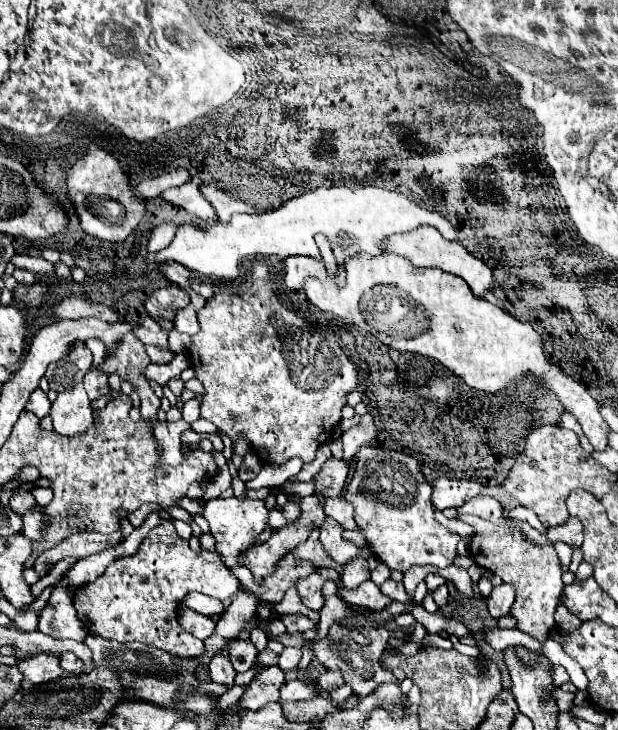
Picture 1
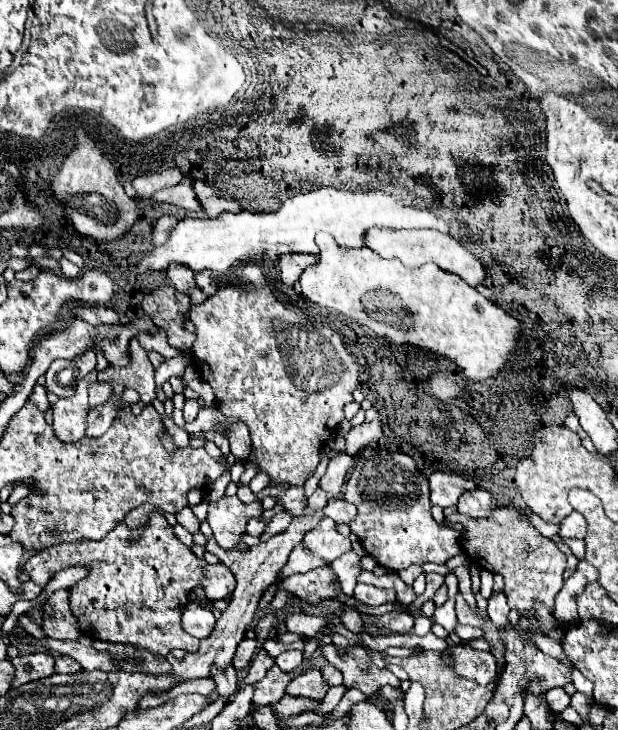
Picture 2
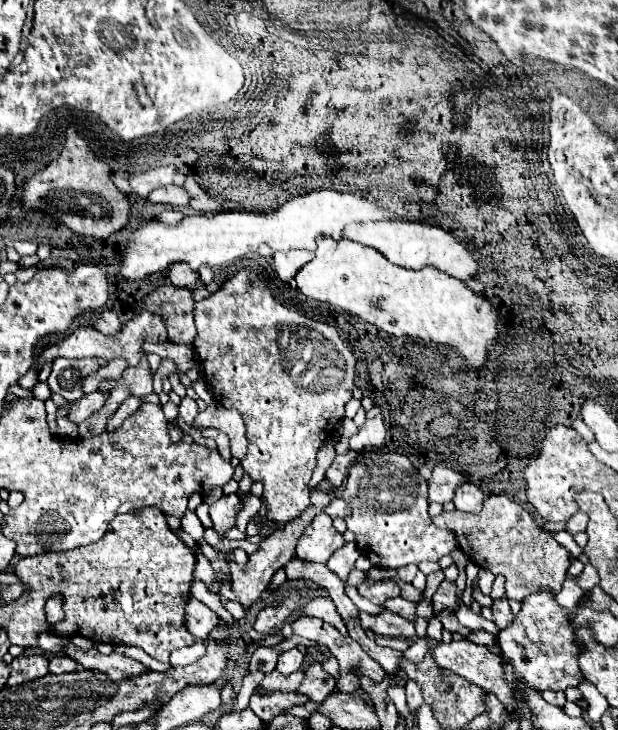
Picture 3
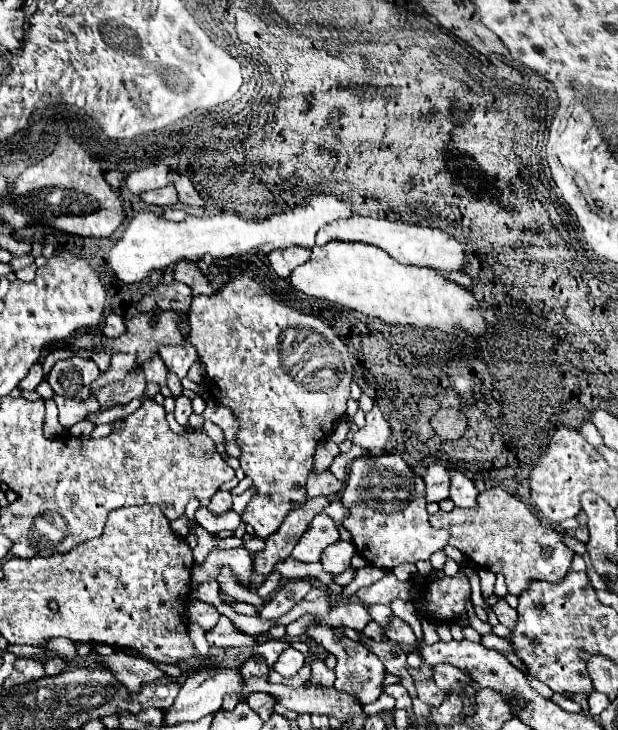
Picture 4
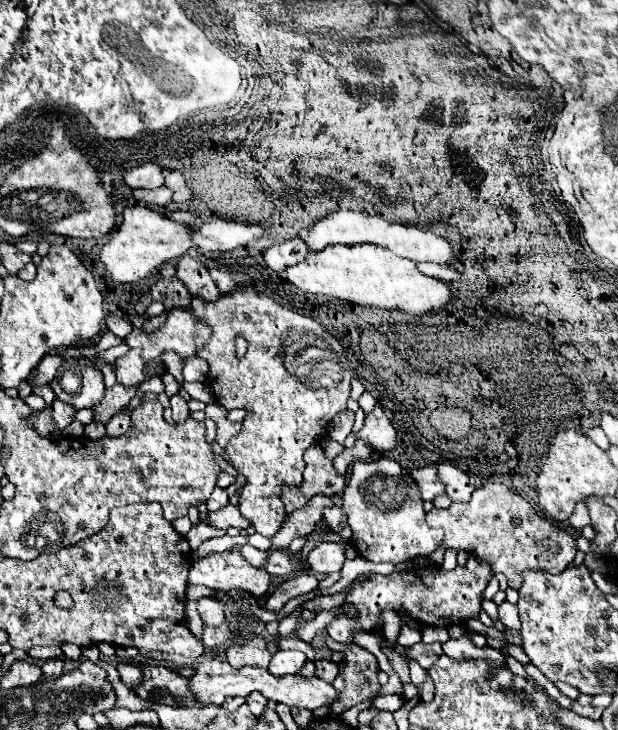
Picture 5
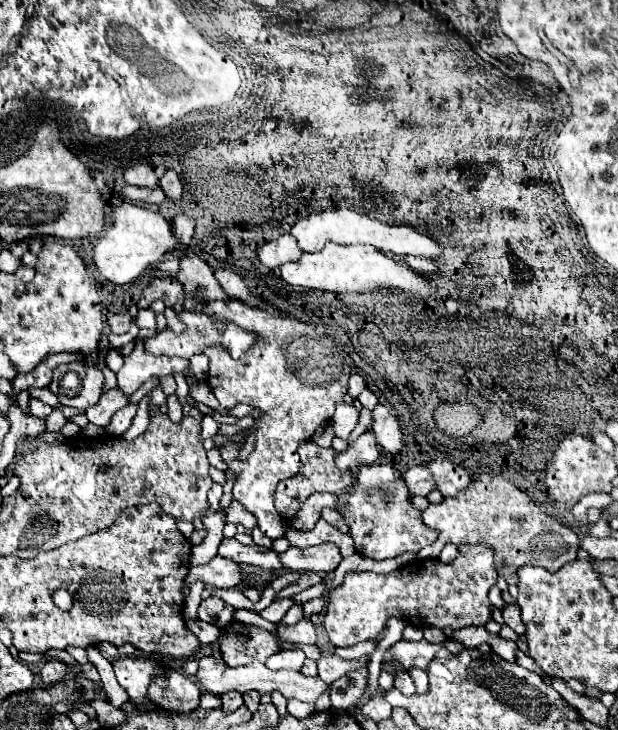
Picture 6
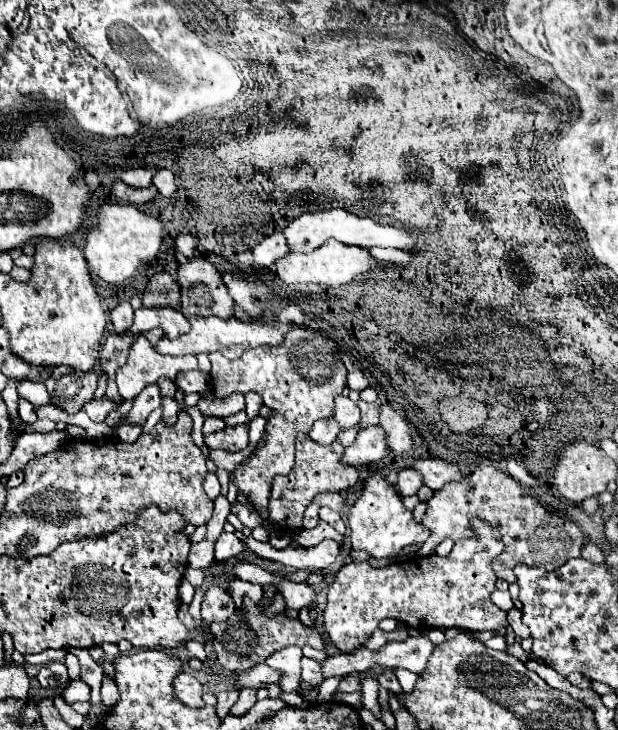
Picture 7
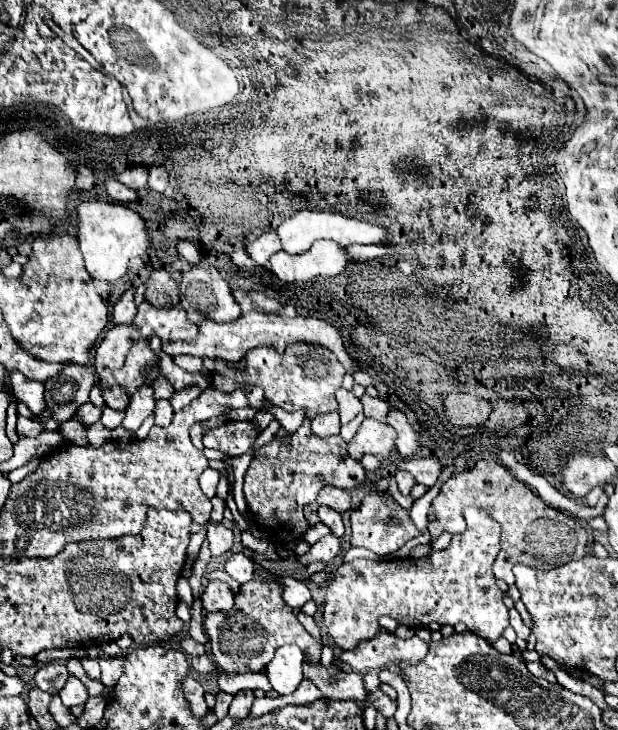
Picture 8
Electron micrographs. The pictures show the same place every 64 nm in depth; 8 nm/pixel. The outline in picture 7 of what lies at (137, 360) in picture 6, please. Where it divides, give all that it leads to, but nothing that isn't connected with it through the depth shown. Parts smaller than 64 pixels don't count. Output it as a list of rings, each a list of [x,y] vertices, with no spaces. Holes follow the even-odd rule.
[[[140,336],[130,348],[126,364],[116,372],[116,384],[120,396],[132,400],[158,378],[176,378],[176,374],[196,370],[196,366],[198,362],[194,356],[162,356],[144,336]]]

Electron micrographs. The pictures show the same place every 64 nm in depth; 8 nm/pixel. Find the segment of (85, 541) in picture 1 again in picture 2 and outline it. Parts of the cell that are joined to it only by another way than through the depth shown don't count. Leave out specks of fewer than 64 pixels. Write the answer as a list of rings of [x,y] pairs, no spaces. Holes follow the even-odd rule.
[[[160,512],[150,514],[148,522],[150,522],[150,526],[144,530],[142,538],[136,544],[128,542],[130,530],[126,528],[124,522],[120,522],[102,540],[94,540],[94,542],[80,540],[76,544],[58,544],[54,548],[36,552],[26,562],[24,572],[30,574],[32,582],[36,582],[44,588],[56,572],[60,572],[68,566],[88,566],[90,574],[84,580],[80,580],[76,586],[70,588],[70,608],[80,622],[82,634],[86,634],[94,640],[104,640],[104,642],[138,644],[138,646],[148,648],[150,652],[162,652],[162,656],[168,656],[168,652],[174,648],[180,648],[186,652],[196,652],[198,638],[186,634],[180,626],[180,616],[182,616],[184,606],[188,604],[188,594],[200,586],[212,600],[226,600],[236,588],[236,578],[222,562],[208,566],[206,560],[196,558],[194,552],[176,538],[176,534],[172,532],[172,526],[166,522],[166,518]]]

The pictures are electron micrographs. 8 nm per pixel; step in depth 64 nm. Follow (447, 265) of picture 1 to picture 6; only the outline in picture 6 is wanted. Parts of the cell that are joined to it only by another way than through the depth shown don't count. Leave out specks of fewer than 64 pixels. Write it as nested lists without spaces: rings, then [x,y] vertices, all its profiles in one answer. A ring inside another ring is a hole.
[[[324,210],[320,214],[310,214],[308,218],[296,222],[290,232],[292,236],[296,236],[304,252],[316,252],[324,248],[324,242],[336,242],[336,244],[372,244],[376,248],[390,250],[394,254],[410,254],[428,260],[442,256],[442,246],[428,234],[422,234],[406,224],[384,224],[354,210]]]

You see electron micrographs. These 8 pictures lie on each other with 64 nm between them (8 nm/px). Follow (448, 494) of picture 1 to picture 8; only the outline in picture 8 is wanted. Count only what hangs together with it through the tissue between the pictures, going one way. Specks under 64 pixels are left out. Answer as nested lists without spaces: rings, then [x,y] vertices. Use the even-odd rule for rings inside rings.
[[[398,470],[398,472],[396,472],[396,484],[398,484],[398,490],[400,490],[404,496],[408,496],[410,490],[412,490],[412,486],[416,484],[416,480],[414,480],[414,476],[412,476],[410,472]]]

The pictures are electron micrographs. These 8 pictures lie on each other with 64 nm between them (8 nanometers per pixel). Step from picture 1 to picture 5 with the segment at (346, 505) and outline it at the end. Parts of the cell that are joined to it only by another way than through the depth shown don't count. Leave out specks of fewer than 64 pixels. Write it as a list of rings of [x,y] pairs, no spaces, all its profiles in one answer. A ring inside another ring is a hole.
[[[340,506],[324,508],[324,518],[326,518],[328,526],[330,526],[334,532],[340,532],[340,530],[346,526],[346,514],[342,512]]]

